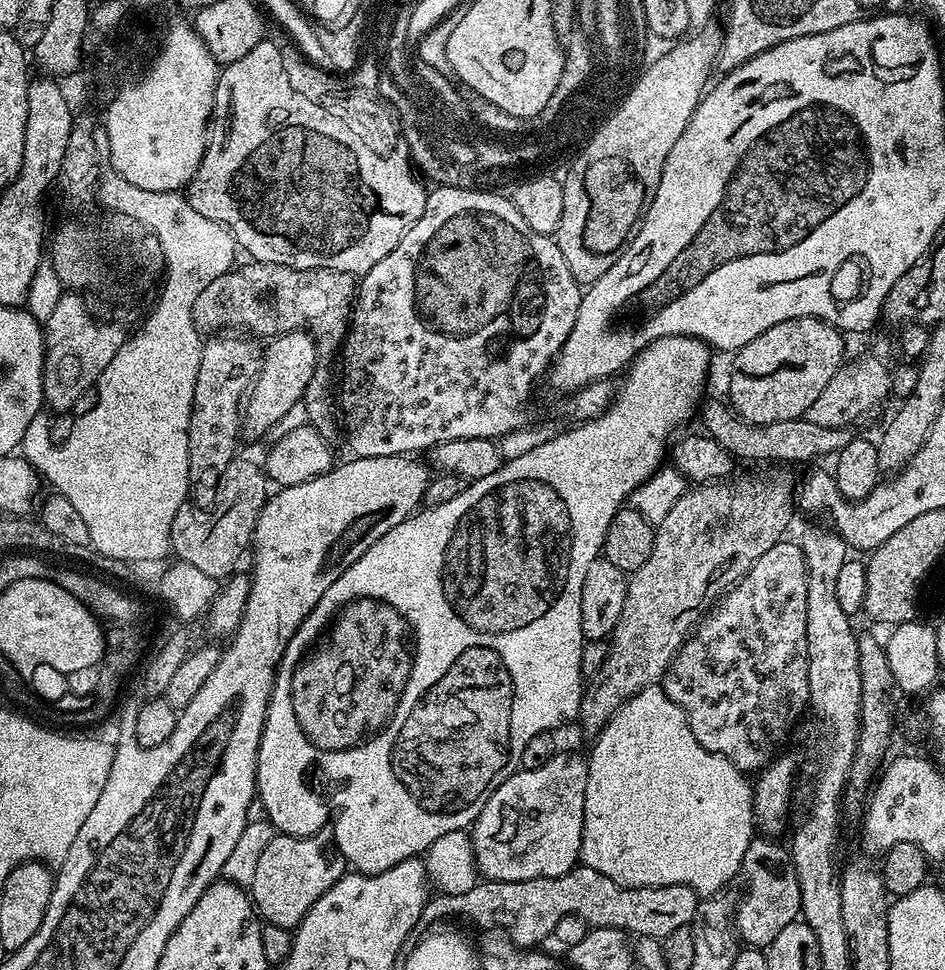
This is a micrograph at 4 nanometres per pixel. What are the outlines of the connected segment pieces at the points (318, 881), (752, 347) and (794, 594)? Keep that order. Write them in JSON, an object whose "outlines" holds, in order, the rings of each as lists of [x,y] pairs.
{"outlines":[[[[277,834],[258,858],[254,882],[250,889],[252,903],[267,923],[295,929],[306,918],[310,906],[346,874],[344,855],[331,835],[286,836]]],[[[813,316],[790,318],[770,326],[770,330],[758,334],[758,338],[735,353],[732,377],[728,380],[727,399],[731,407],[743,420],[754,424],[803,417],[845,363],[843,339],[840,329]]],[[[785,538],[779,540],[774,546],[770,546],[770,550],[766,550],[766,554],[762,554],[762,558],[758,558],[758,562],[754,562],[750,566],[748,573],[729,592],[724,593],[716,601],[711,611],[700,621],[696,631],[680,647],[680,653],[672,659],[672,665],[668,667],[668,673],[665,674],[662,681],[664,693],[668,695],[670,702],[677,704],[688,715],[688,725],[694,738],[698,738],[698,742],[702,742],[702,746],[706,746],[706,750],[722,754],[738,771],[745,774],[759,773],[771,764],[778,752],[776,747],[783,742],[788,727],[803,714],[804,708],[806,712],[810,704],[808,699],[808,643],[806,642],[808,570],[804,551],[800,549],[799,543],[792,541],[791,544],[790,540]]]]}

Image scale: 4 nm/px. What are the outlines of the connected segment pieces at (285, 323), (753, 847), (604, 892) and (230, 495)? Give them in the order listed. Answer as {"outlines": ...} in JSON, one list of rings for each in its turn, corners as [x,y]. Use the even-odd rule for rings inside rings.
{"outlines":[[[[241,263],[231,272],[214,278],[214,282],[198,294],[198,302],[194,302],[194,322],[201,334],[216,334],[224,329],[243,330],[248,334],[272,334],[279,328],[303,330],[312,335],[321,357],[330,355],[335,348],[337,351],[343,345],[352,319],[357,277],[350,272],[329,268],[298,270],[281,264],[247,263]],[[264,296],[272,299],[272,308],[264,301]]],[[[754,838],[744,855],[743,871],[748,872],[748,897],[741,899],[736,905],[736,914],[734,917],[734,927],[738,933],[739,939],[745,945],[767,950],[778,938],[778,933],[790,922],[794,922],[800,916],[800,883],[796,867],[792,865],[792,853],[787,847],[775,844],[772,840],[760,840]]],[[[577,866],[558,878],[530,878],[526,882],[481,879],[466,894],[436,894],[424,905],[420,924],[436,924],[457,916],[483,930],[509,938],[520,949],[535,949],[551,937],[554,926],[567,916],[585,920],[589,928],[617,928],[633,937],[649,936],[663,942],[674,930],[689,927],[696,919],[701,897],[685,884],[627,888],[598,870]]],[[[243,458],[232,460],[220,475],[220,485],[216,488],[216,501],[213,504],[207,505],[206,510],[185,506],[178,510],[178,514],[174,514],[170,538],[174,556],[176,552],[175,559],[203,570],[217,582],[231,577],[237,571],[236,563],[240,555],[249,551],[256,523],[269,495],[270,481],[259,463]]]]}

